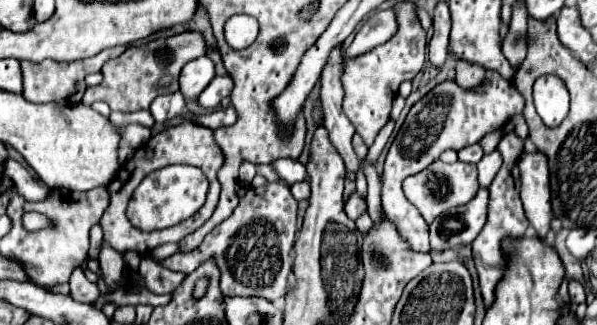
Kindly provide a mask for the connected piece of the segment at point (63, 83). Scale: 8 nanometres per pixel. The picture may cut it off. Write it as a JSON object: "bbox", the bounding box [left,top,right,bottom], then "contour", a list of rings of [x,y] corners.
{"bbox":[21,46,127,104],"contour":[[[113,46],[105,48],[99,54],[83,60],[73,60],[73,62],[59,62],[59,60],[43,60],[43,62],[29,62],[21,60],[21,70],[23,70],[23,98],[35,104],[45,104],[45,102],[55,102],[55,104],[71,104],[71,98],[75,96],[75,104],[81,102],[83,92],[87,90],[85,76],[91,72],[99,72],[101,66],[111,60],[121,56],[127,50],[127,46]]]}

